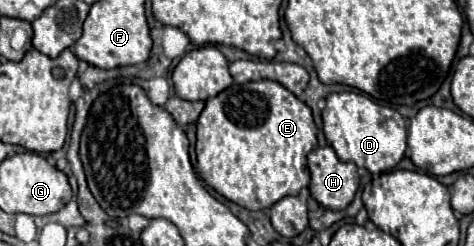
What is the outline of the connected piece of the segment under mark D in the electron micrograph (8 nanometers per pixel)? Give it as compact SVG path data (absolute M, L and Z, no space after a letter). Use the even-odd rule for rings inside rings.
M358 91L332 93L326 97L326 109L322 111L324 135L342 161L352 161L370 173L384 173L394 169L406 151L406 125L396 109L374 101Z

